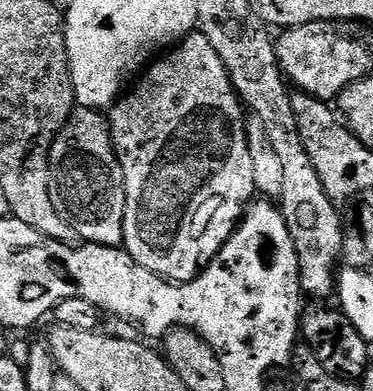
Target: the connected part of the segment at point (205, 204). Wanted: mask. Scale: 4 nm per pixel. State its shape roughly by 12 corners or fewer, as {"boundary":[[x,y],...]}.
{"boundary":[[199,32],[107,111],[124,244],[188,282],[257,197]]}

